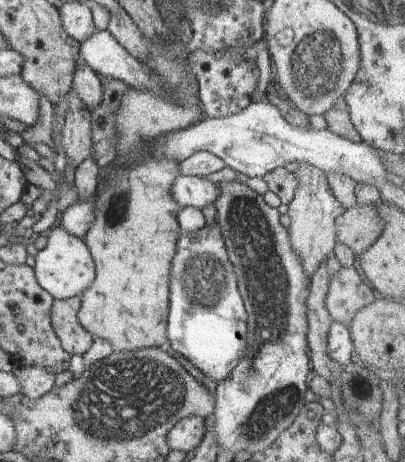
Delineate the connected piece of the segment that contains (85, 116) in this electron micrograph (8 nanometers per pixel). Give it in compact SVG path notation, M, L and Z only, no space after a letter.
M72 87L65 123L61 127L61 141L67 161L77 165L91 156L93 141L91 136L91 112L87 110L78 92Z

